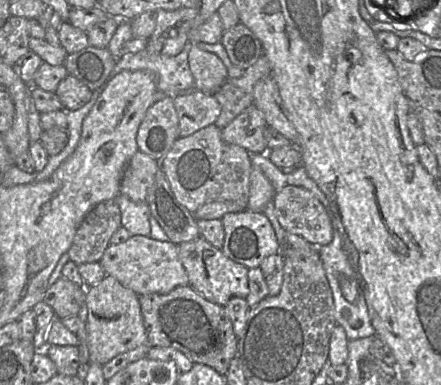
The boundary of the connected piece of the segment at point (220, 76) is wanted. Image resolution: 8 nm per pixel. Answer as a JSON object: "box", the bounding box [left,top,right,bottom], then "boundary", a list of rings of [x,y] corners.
{"box":[188,46,229,95],"boundary":[[[196,46],[189,53],[188,64],[195,89],[206,94],[214,95],[229,78],[226,66],[216,54],[202,51]]]}

